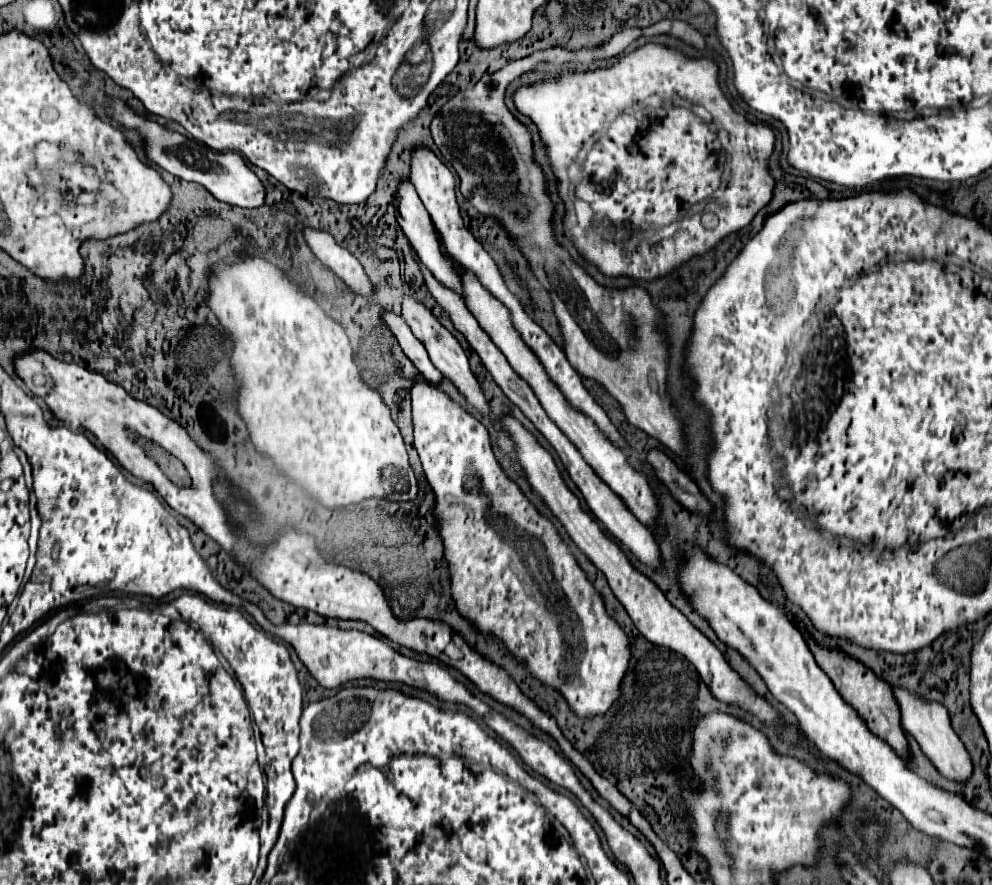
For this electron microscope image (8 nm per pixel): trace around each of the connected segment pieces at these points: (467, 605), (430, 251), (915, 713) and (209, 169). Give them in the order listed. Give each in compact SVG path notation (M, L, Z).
M418 381L412 385L410 389L410 399L412 399L412 421L414 421L414 447L420 455L420 461L422 461L422 467L424 467L424 475L426 475L426 481L428 485L432 487L434 491L434 511L432 511L432 517L436 521L436 529L438 529L438 535L444 543L444 559L448 561L448 569L450 569L450 591L452 591L452 599L454 599L454 605L456 605L456 611L468 621L472 623L472 627L476 627L476 631L480 631L482 635L492 635L496 639L500 639L504 643L504 647L510 651L510 655L520 663L524 665L530 675L534 679L538 679L542 685L546 687L552 687L556 689L568 703L568 707L572 709L572 713L576 717L582 717L582 719L590 719L590 717L600 717L600 715L606 715L608 709L620 699L622 691L622 679L630 667L630 639L628 635L622 631L622 627L606 613L606 607L604 607L604 599L602 595L596 591L596 587L588 581L586 573L580 569L576 557L572 555L570 547L564 543L564 539L558 535L554 523L540 515L538 509L528 501L528 497L522 493L522 489L502 471L494 451L492 451L492 443L490 443L490 433L488 429L474 417L470 415L466 409L462 409L456 401L450 399L450 395L446 395L440 387L428 383L428 381Z
M410 181L400 183L400 187L396 189L396 197L394 197L394 199L396 199L396 201L394 201L394 207L396 207L396 219L398 219L398 225L402 227L404 235L406 235L408 241L410 241L410 245L412 245L412 247L416 249L416 253L420 255L422 263L432 271L432 275L436 275L436 279L440 279L440 283L444 283L444 285L448 285L448 289L460 293L460 291L458 291L458 287L460 287L460 283L458 283L460 277L458 277L454 271L450 271L452 265L450 265L450 263L444 259L444 255L440 253L438 237L436 237L434 227L432 227L432 219L430 219L426 207L420 203L420 197L416 195L412 183L410 183Z
M894 689L894 695L896 695L896 701L900 703L900 711L902 711L902 727L906 729L906 733L910 733L918 741L920 749L932 761L932 765L940 771L940 775L944 775L946 779L956 781L956 783L968 781L974 765L972 765L972 759L970 759L964 743L952 731L948 711L944 707L940 707L940 703L926 703L918 695L912 695L910 691L904 691L904 689Z
M114 101L110 107L110 115L124 123L126 127L134 127L140 129L140 133L146 139L146 155L158 163L162 169L166 169L168 173L176 175L178 179L184 181L194 181L204 185L218 201L224 201L228 205L236 205L236 207L262 207L264 205L264 197L266 197L266 189L262 185L262 181L256 177L256 173L244 163L244 159L238 153L216 153L210 147L206 147L200 141L188 139L180 133L168 131L164 127L160 127L154 121L146 121L140 119L138 115L134 115L134 111L124 105L122 101Z

